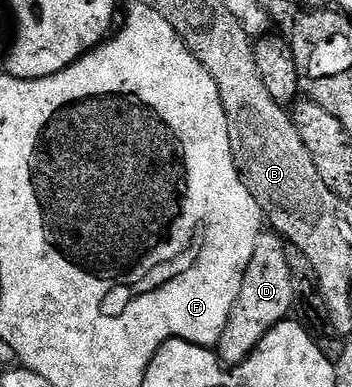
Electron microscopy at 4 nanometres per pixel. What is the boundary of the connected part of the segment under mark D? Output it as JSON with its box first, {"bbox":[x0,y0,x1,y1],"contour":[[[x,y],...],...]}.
{"bbox":[215,230,299,363],"contour":[[[262,230],[259,241],[255,241],[251,265],[247,265],[247,273],[243,277],[243,289],[239,289],[239,301],[235,301],[235,309],[231,309],[227,329],[223,329],[223,337],[219,337],[215,348],[222,363],[242,363],[257,348],[259,341],[263,341],[271,328],[290,318],[292,311],[289,310],[295,307],[299,296],[297,286],[293,283],[291,265],[287,261],[288,252],[286,240],[276,231]]]}

